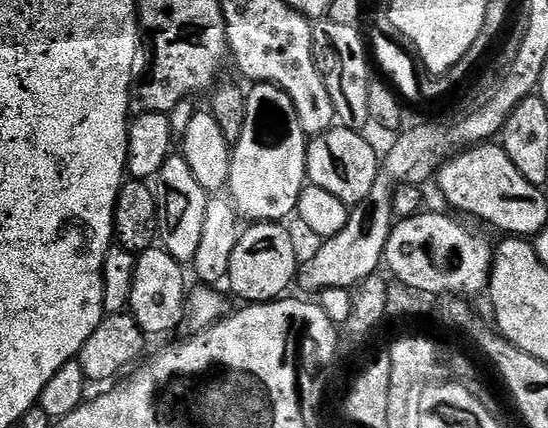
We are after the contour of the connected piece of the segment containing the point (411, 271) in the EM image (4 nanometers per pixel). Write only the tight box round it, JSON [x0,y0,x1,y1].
[383,211,494,299]

